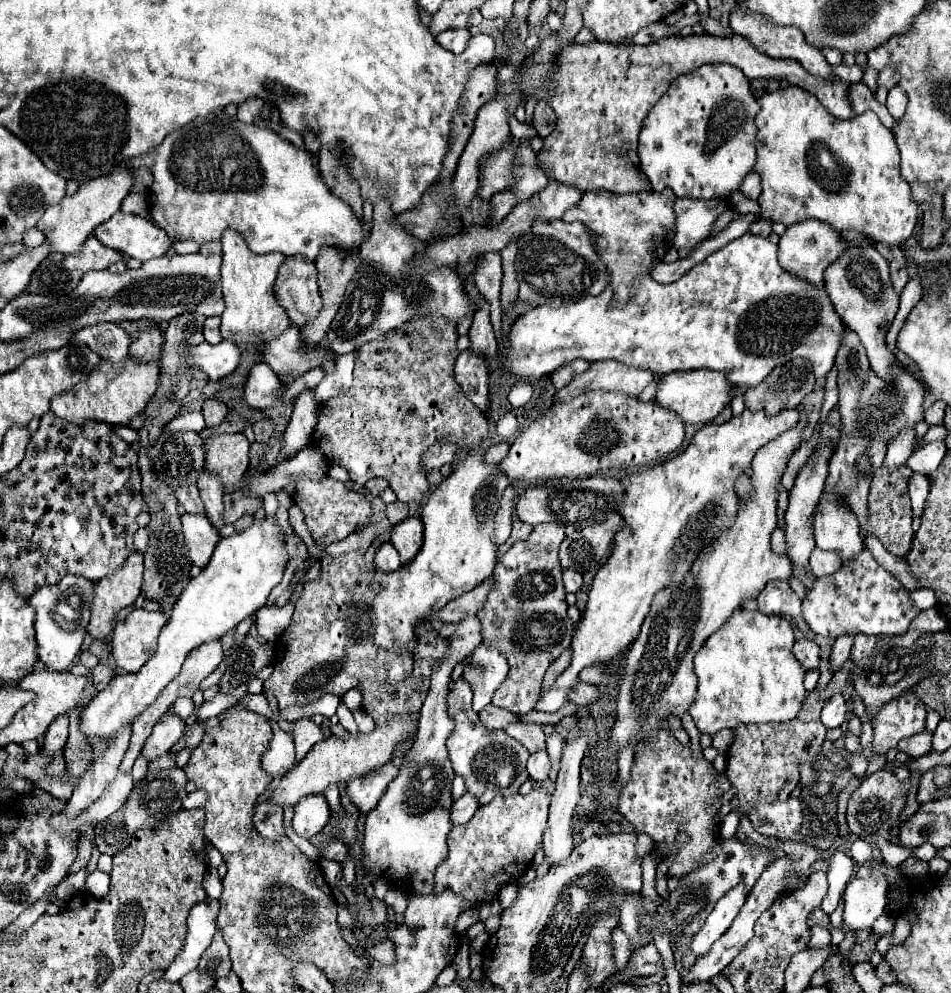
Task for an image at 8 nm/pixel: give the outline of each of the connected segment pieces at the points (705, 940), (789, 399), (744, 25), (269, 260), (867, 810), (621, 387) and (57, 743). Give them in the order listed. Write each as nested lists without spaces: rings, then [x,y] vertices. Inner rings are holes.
[[[736,886],[714,906],[714,910],[706,918],[704,926],[692,938],[692,952],[696,958],[706,956],[710,952],[712,944],[730,928],[732,920],[736,918],[738,910],[742,908],[744,902],[746,902],[746,892],[742,886]],[[736,902],[738,902],[738,906],[736,906]]]
[[[798,358],[798,362],[774,368],[758,386],[744,390],[744,402],[748,410],[764,410],[768,416],[774,416],[786,408],[798,408],[812,388],[812,366],[808,360]]]
[[[736,4],[734,10],[732,10],[732,14],[730,14],[730,26],[732,26],[734,34],[738,34],[738,36],[746,38],[748,42],[752,42],[752,46],[758,48],[758,52],[762,52],[762,54],[766,54],[770,58],[776,58],[776,60],[778,58],[792,58],[792,60],[800,62],[802,68],[806,72],[814,74],[814,76],[822,76],[822,78],[830,78],[830,80],[834,78],[832,72],[830,72],[830,64],[826,62],[826,58],[822,56],[822,52],[818,48],[810,46],[804,40],[804,36],[802,36],[802,32],[798,28],[794,28],[794,26],[786,26],[786,28],[774,26],[772,22],[768,22],[766,18],[762,18],[762,14],[750,14],[740,4]]]
[[[224,230],[222,234],[222,246],[224,246],[224,260],[222,260],[222,294],[226,302],[226,310],[222,314],[222,338],[232,340],[242,350],[242,364],[248,366],[252,362],[258,362],[258,350],[264,344],[264,340],[270,340],[278,334],[282,334],[290,320],[284,312],[284,308],[274,298],[274,280],[278,274],[280,264],[286,260],[286,256],[274,252],[274,254],[252,254],[244,236],[234,230]]]
[[[878,770],[872,776],[864,778],[860,788],[850,796],[848,808],[846,808],[846,822],[848,830],[856,834],[858,838],[866,838],[880,828],[880,816],[882,816],[882,830],[890,828],[890,808],[894,790],[900,794],[902,790],[912,788],[912,780],[918,780],[920,774],[912,772],[912,778],[902,784],[896,780],[896,776],[890,770]]]
[[[602,360],[594,362],[586,372],[576,374],[574,380],[554,396],[554,402],[570,400],[586,390],[614,390],[638,396],[652,378],[654,374],[650,370],[632,368],[618,360]]]
[[[62,714],[50,724],[50,728],[46,732],[46,738],[44,738],[42,752],[44,754],[54,754],[54,752],[62,750],[66,746],[66,740],[68,740],[68,714]]]

